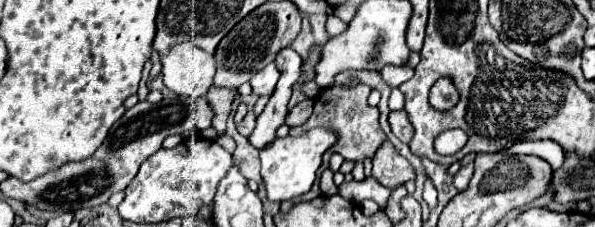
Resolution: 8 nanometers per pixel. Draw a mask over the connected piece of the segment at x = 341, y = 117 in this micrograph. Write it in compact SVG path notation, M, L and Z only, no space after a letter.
M332 85L332 87L326 87L322 89L316 99L314 99L314 113L312 117L300 125L300 127L294 127L290 129L290 135L302 135L304 131L312 129L312 127L318 127L318 125L324 125L324 127L334 127L338 131L338 141L336 145L333 145L328 151L326 151L322 157L322 165L316 172L316 179L310 191L303 194L298 200L284 201L281 203L280 211L289 211L296 203L303 201L311 201L316 198L321 192L319 188L319 181L322 172L329 167L330 155L332 153L340 153L344 159L350 159L350 161L364 161L364 159L372 159L374 153L378 151L378 147L382 145L382 141L386 141L386 135L384 131L380 129L380 123L378 123L378 107L370 107L366 103L368 95L370 95L370 87L368 85L356 85L356 87L342 87L342 85Z

